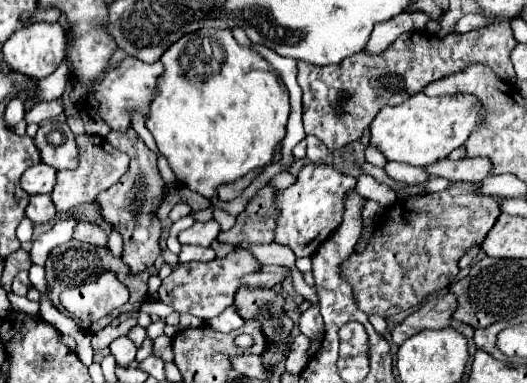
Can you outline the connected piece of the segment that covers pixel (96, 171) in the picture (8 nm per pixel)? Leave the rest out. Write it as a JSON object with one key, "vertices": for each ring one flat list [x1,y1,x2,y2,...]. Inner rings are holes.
{"vertices":[[78,135,76,143,80,147,80,165,74,171,58,171,58,181,52,191,52,201,56,205,56,211,70,211,82,203,90,203,98,197,98,193,112,187,128,167,128,155,114,149,110,143,106,143,104,137,98,135]]}

